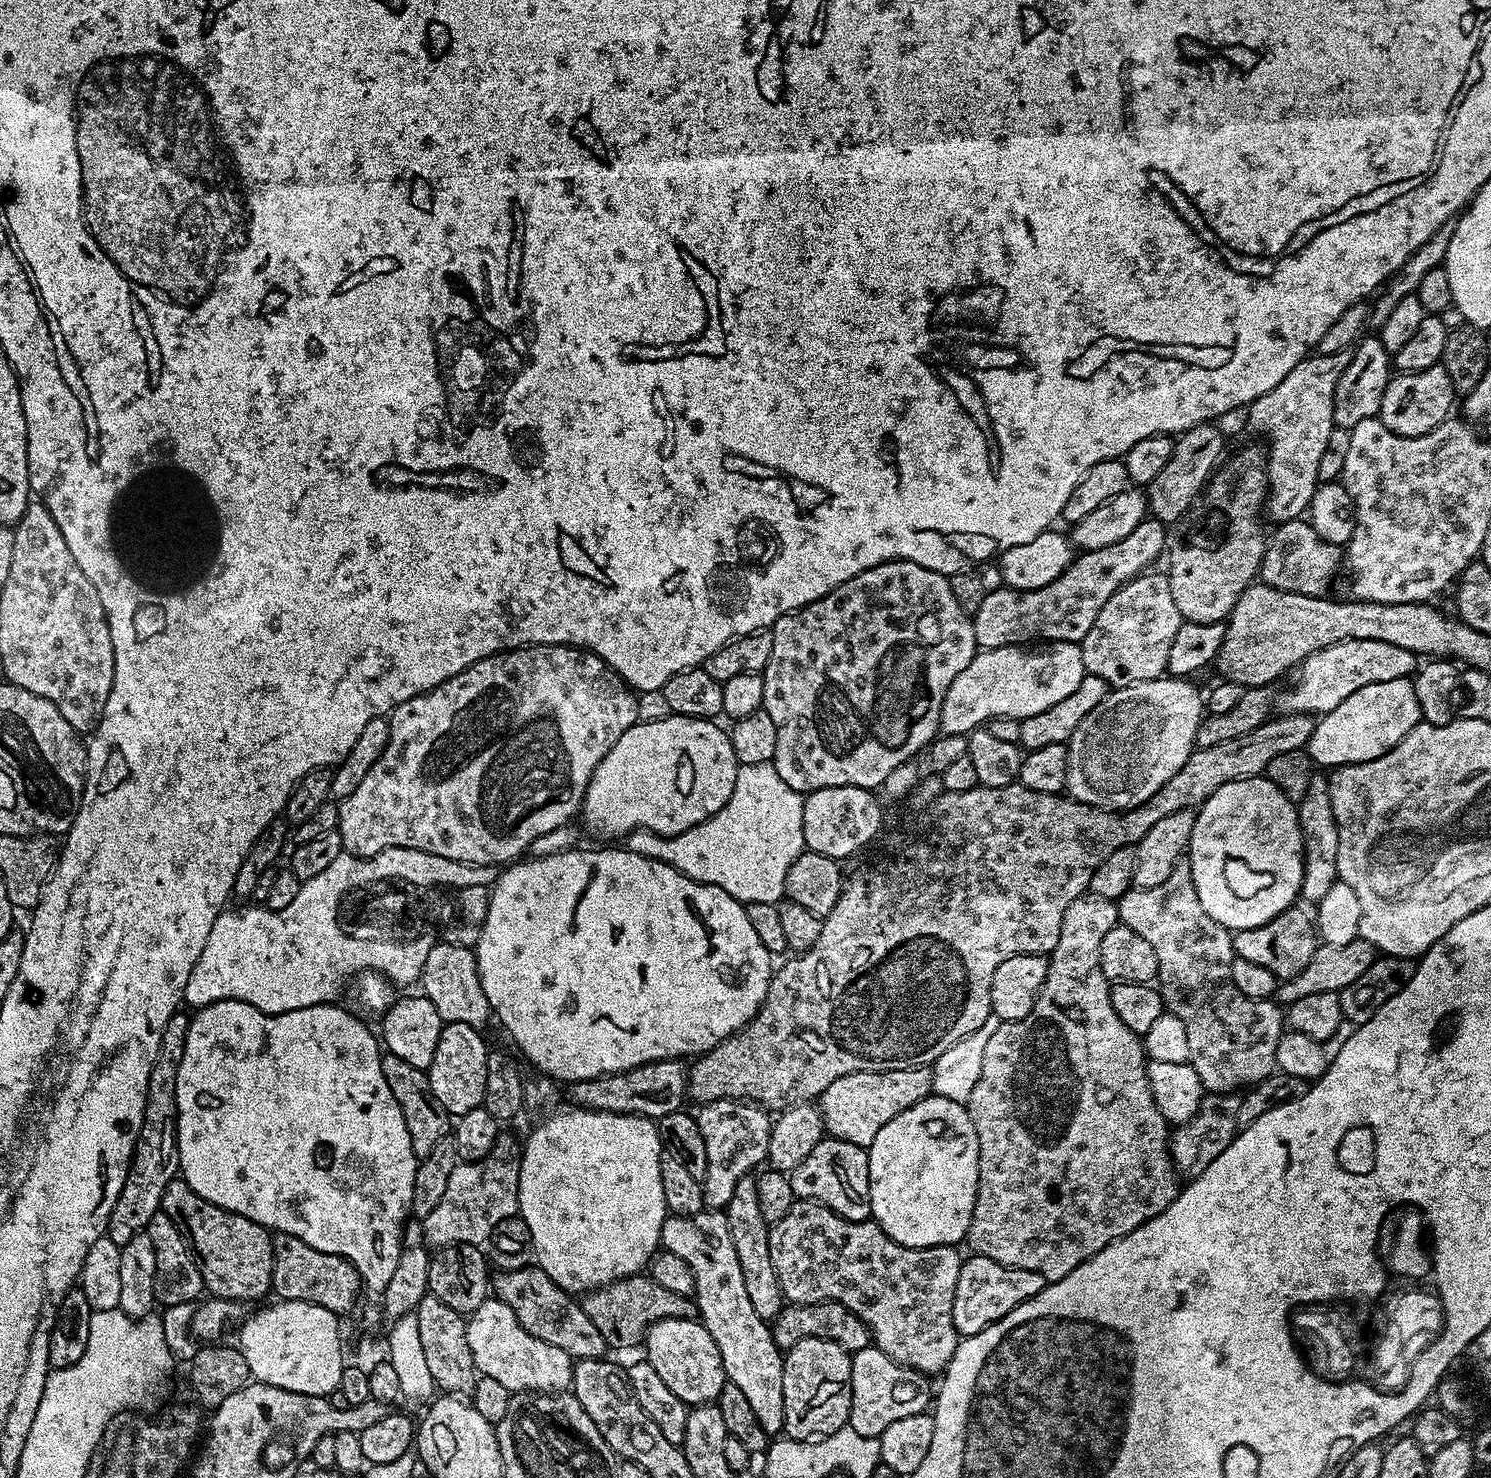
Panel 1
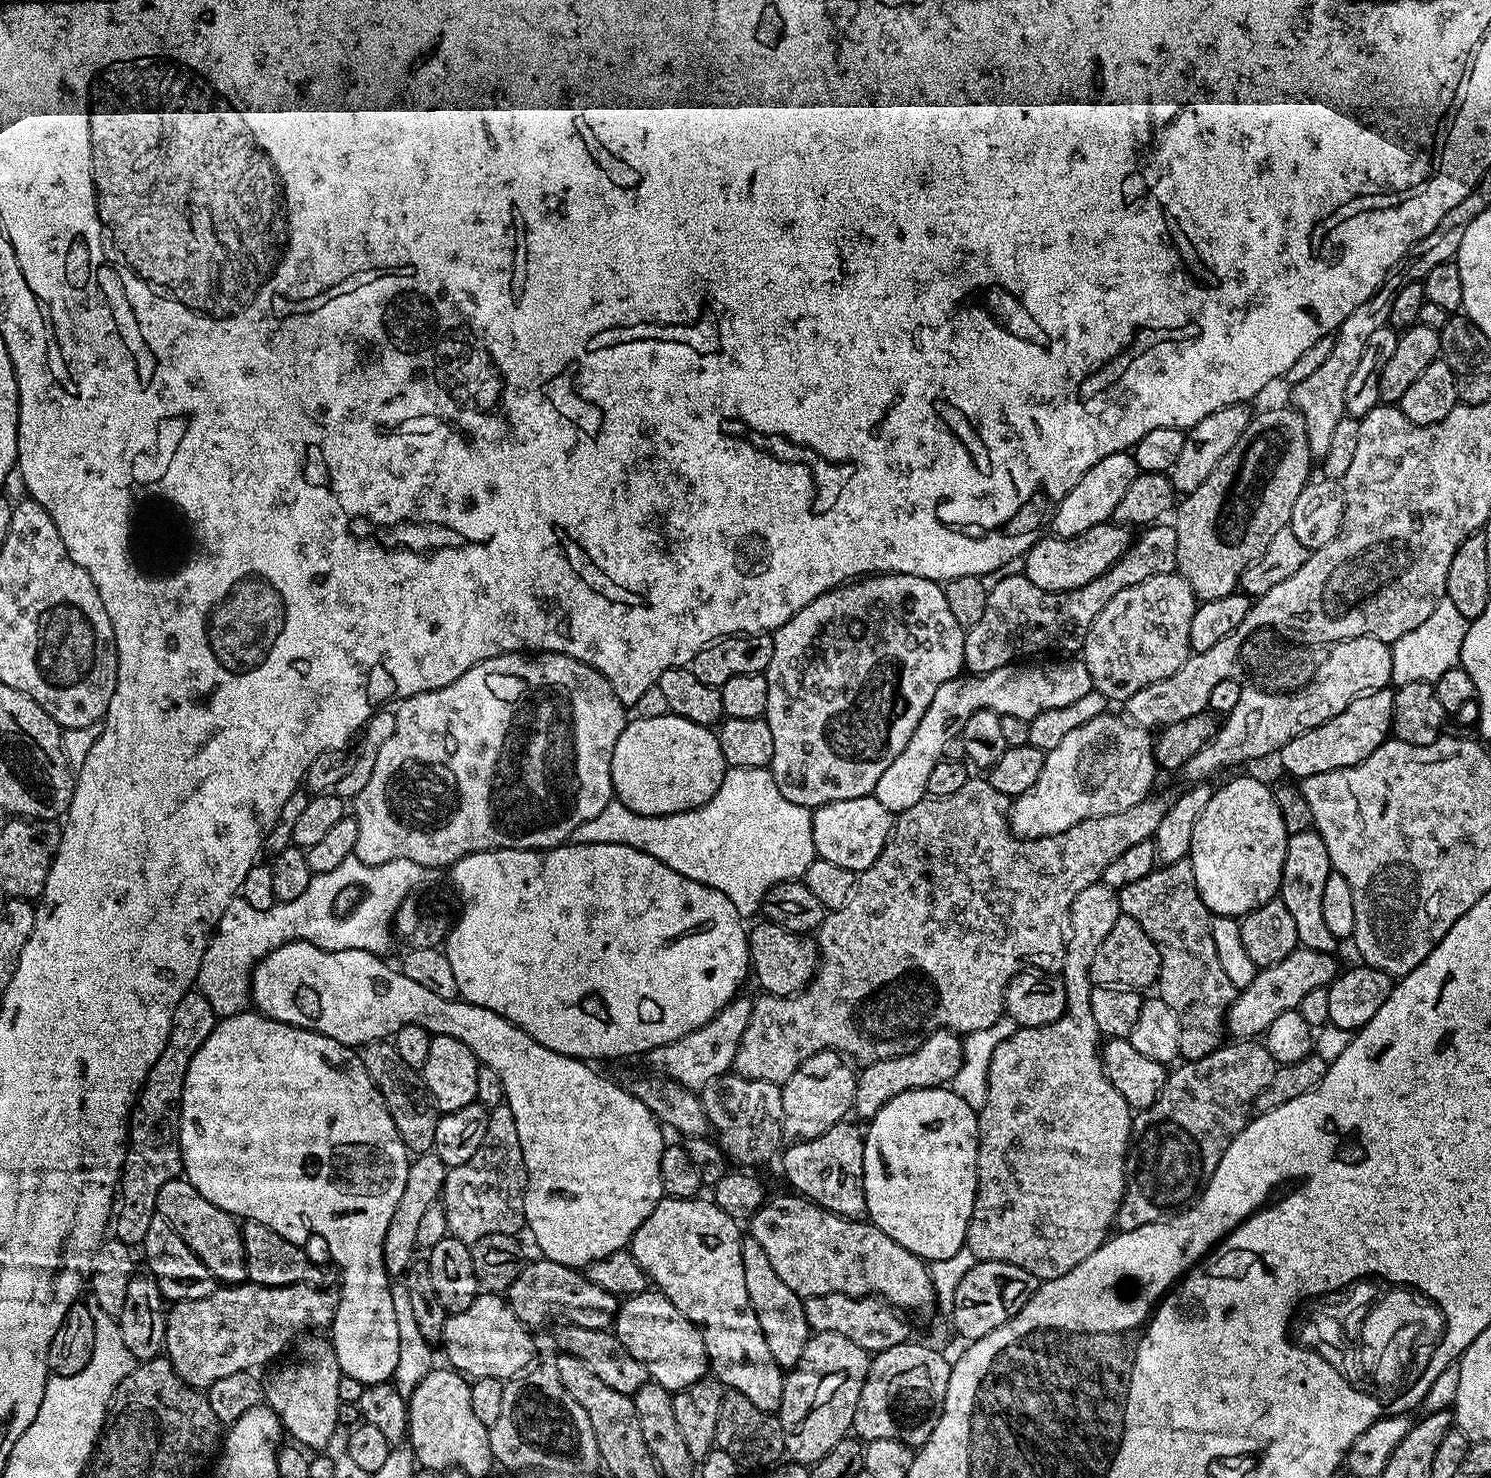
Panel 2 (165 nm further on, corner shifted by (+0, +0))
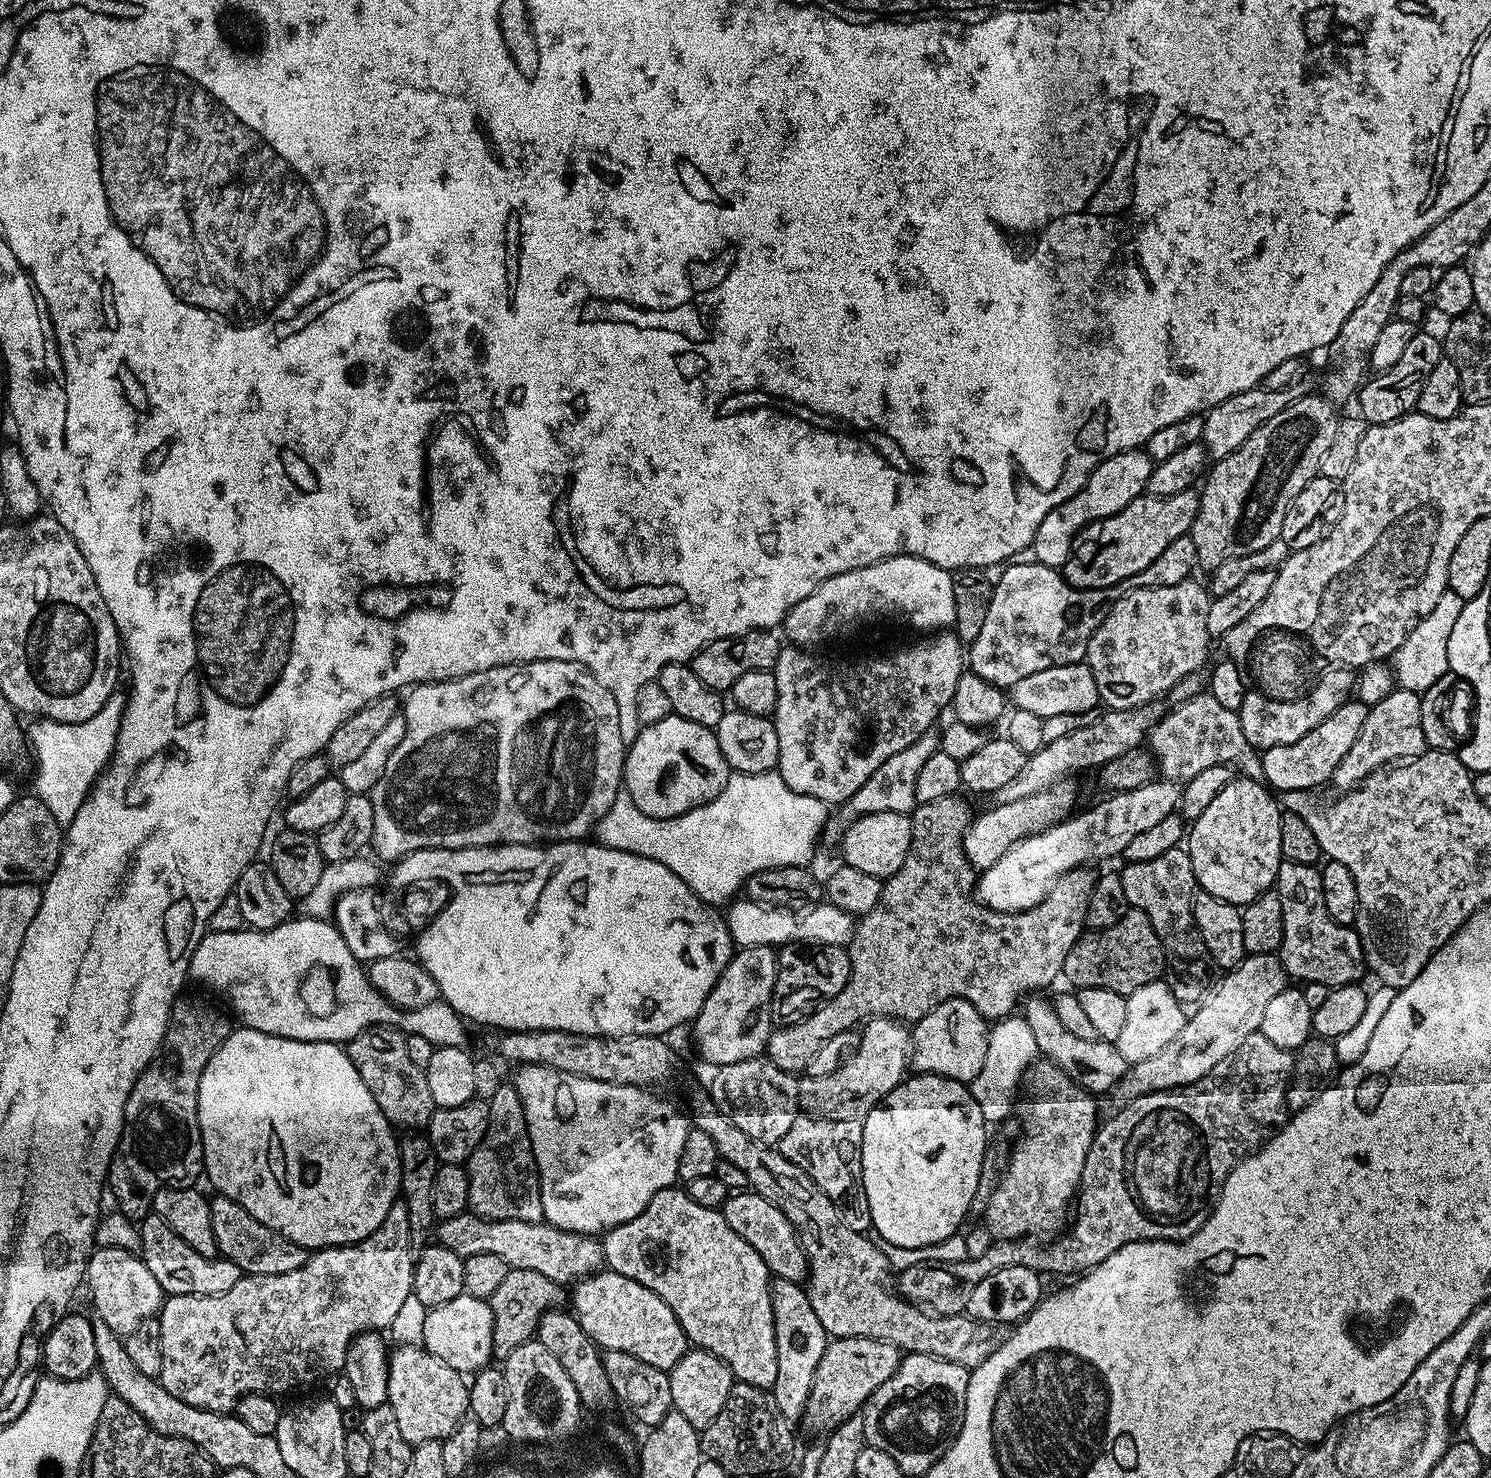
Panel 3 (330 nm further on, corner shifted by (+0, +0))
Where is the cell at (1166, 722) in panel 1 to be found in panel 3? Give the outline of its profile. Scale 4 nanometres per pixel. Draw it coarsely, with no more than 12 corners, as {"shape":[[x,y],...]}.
{"shape":[[1071,779],[993,805],[963,836],[972,867],[988,869],[1010,845],[1073,813]]}

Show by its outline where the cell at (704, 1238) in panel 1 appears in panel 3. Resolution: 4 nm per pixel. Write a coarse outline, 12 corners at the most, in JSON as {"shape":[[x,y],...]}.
{"shape":[[662,1189],[605,1265],[739,1383],[778,1378],[772,1280],[723,1211]]}

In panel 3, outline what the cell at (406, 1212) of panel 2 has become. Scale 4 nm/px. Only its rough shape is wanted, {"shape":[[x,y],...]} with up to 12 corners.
{"shape":[[397,1202],[365,1240],[168,1296],[160,1385],[228,1414],[343,1369],[412,1294]]}

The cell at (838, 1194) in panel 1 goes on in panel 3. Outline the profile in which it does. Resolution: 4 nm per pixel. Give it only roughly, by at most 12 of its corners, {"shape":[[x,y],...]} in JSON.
{"shape":[[797,1115],[778,1150],[872,1228],[859,1120]]}

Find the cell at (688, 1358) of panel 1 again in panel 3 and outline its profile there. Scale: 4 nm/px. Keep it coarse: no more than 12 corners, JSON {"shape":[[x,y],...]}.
{"shape":[[611,1270],[571,1289],[601,1349],[670,1370],[689,1351],[674,1310]]}

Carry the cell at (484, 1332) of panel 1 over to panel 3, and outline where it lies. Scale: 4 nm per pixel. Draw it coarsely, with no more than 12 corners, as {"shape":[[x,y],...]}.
{"shape":[[489,1301],[427,1309],[422,1346],[461,1374],[493,1359]]}

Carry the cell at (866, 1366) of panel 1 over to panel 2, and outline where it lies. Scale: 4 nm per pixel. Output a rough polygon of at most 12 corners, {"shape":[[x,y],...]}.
{"shape":[[907,1342],[871,1357],[852,1432],[925,1444],[952,1364]]}

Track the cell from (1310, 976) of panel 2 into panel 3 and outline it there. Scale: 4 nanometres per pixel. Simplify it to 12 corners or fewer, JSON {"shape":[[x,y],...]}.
{"shape":[[1245,955],[1174,1042],[1129,1067],[1125,1097],[1201,1080],[1250,1034],[1290,977]]}

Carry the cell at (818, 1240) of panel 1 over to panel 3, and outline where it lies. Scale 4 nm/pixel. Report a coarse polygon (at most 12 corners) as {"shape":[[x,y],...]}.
{"shape":[[751,1190],[725,1200],[724,1221],[775,1279],[800,1284],[808,1259],[794,1226]]}

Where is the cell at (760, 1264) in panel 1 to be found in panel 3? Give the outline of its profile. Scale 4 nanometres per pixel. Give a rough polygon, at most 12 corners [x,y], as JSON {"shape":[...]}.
{"shape":[[772,1280],[778,1378],[788,1421],[803,1417],[830,1343],[807,1291]]}

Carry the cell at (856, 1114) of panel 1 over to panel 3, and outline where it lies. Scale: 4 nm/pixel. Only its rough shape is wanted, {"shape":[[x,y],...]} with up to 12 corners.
{"shape":[[970,1002],[934,1006],[910,1032],[917,1073],[971,1085],[989,1021]]}

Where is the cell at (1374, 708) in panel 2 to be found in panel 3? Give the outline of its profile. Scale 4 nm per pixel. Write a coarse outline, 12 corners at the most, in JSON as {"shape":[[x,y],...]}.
{"shape":[[1345,702],[1310,734],[1263,749],[1277,793],[1327,785],[1366,722]]}

